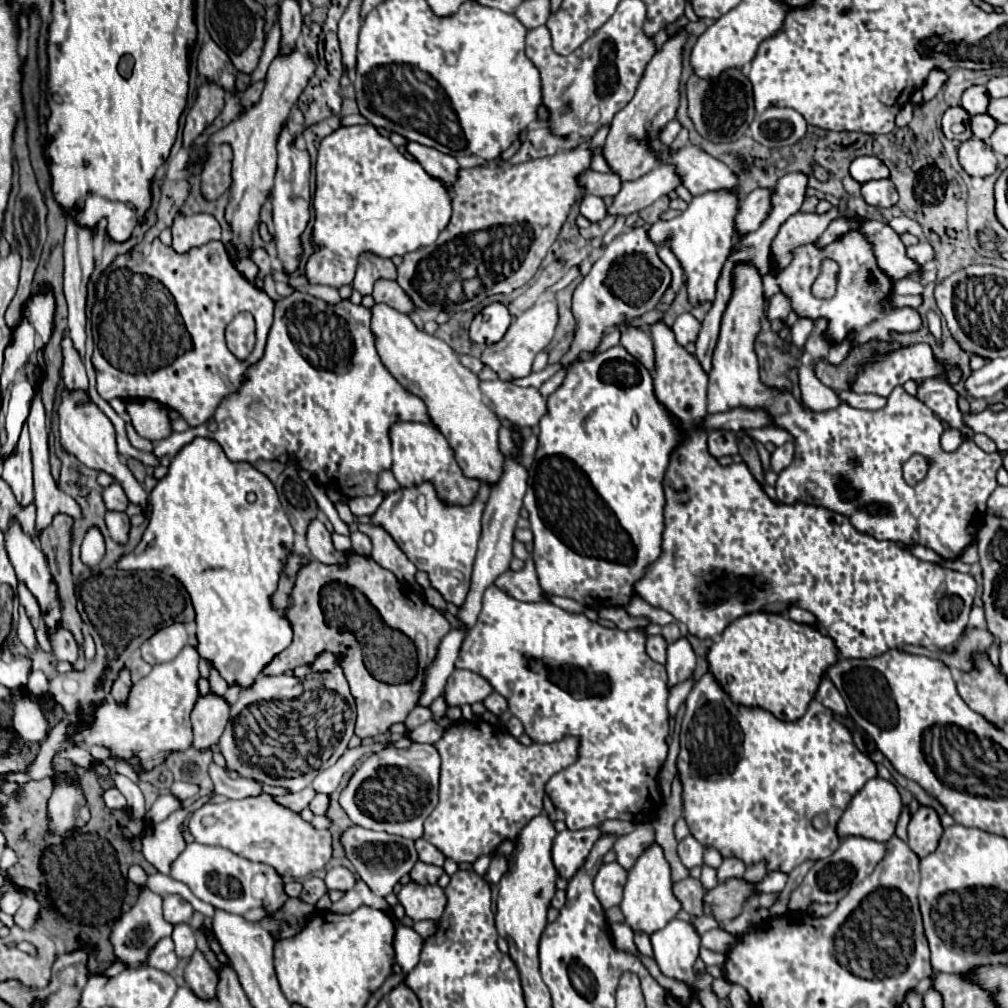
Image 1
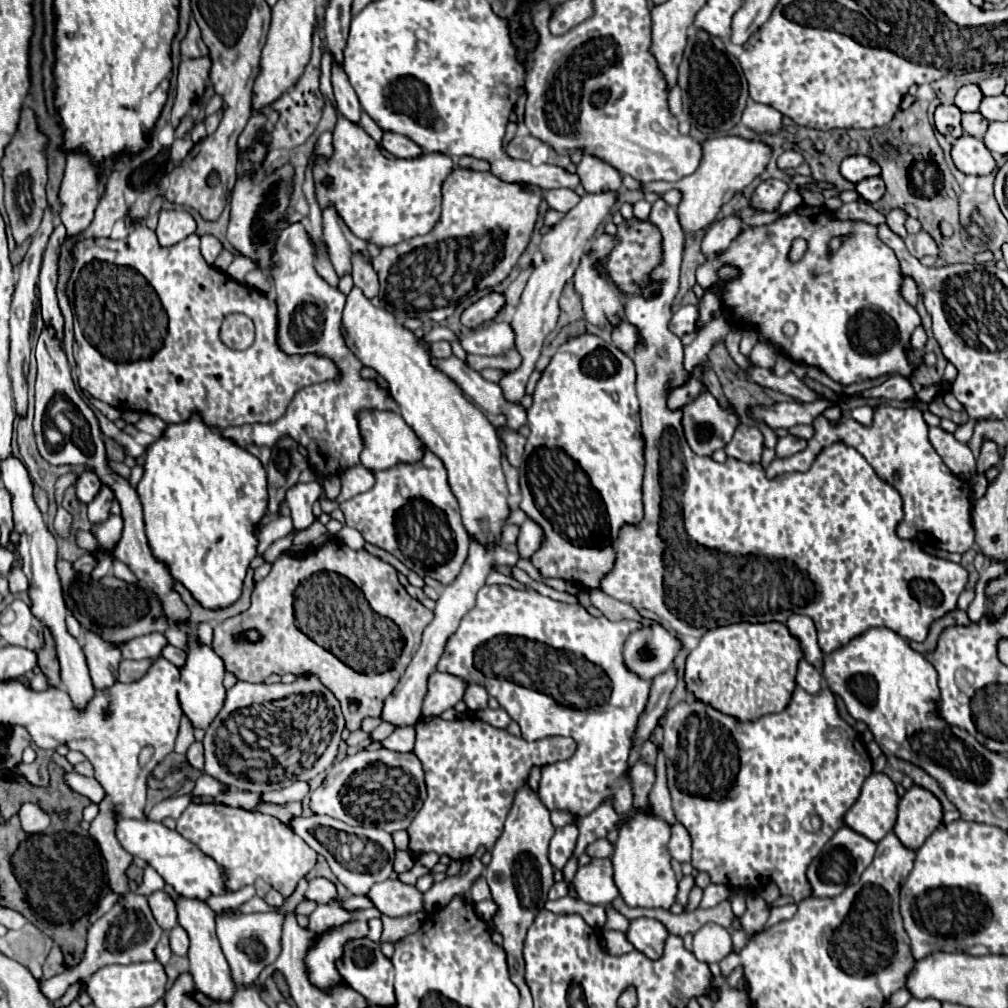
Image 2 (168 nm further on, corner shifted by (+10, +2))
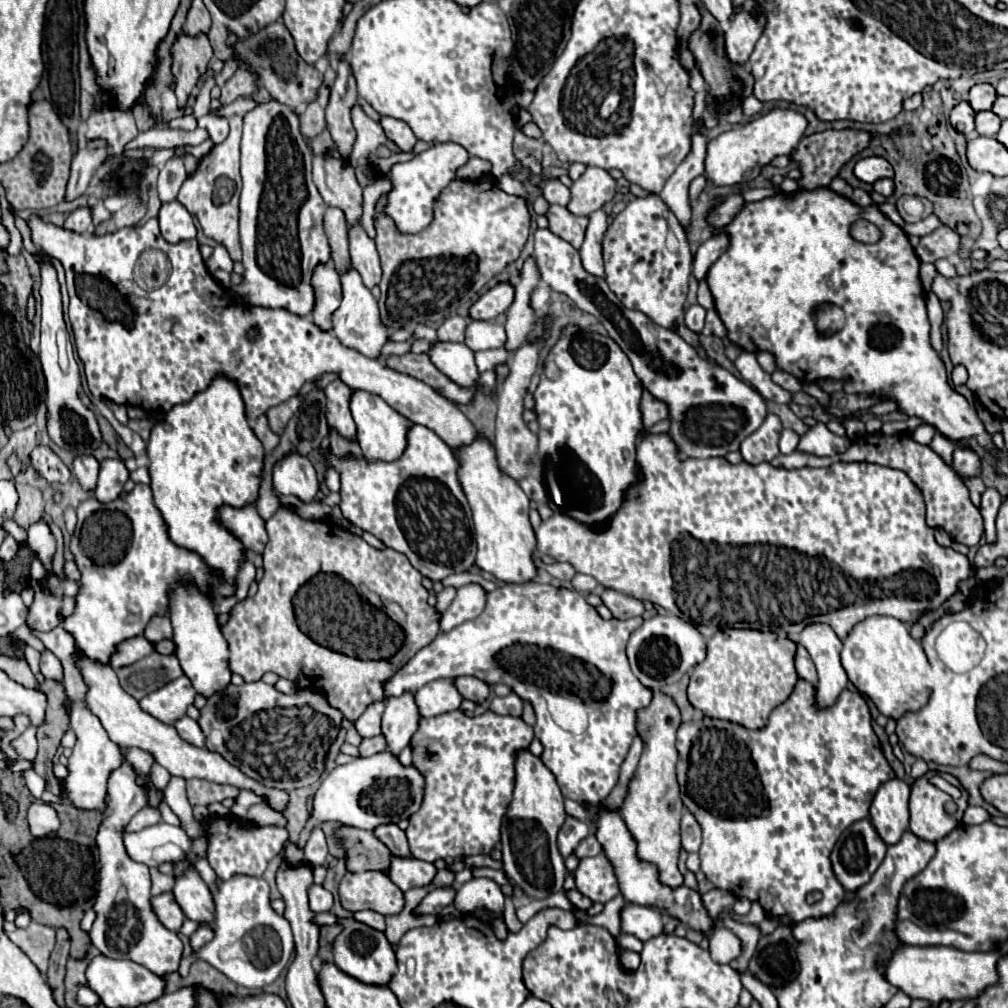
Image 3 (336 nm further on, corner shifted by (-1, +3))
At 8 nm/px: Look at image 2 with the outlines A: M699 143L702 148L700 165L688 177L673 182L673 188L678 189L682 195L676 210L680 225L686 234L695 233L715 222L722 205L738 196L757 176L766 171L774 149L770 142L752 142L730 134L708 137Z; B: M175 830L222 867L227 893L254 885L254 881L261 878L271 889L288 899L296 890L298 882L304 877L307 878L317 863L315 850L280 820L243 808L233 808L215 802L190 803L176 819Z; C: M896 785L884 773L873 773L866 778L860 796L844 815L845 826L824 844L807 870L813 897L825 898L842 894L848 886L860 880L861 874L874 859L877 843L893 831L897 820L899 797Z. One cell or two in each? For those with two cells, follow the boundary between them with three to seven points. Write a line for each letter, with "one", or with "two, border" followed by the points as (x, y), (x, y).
A: one
B: one
C: two, border (845, 826), (848, 825), (876, 843)

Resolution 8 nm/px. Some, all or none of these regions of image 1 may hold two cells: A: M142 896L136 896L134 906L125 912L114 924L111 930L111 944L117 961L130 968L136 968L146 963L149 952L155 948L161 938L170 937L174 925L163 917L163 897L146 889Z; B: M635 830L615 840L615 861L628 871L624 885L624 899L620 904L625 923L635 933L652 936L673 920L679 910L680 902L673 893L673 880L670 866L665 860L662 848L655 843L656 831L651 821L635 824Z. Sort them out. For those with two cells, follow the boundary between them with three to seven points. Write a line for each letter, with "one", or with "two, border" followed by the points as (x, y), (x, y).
A: one
B: two, border (654, 843), (637, 858), (632, 867), (626, 870)

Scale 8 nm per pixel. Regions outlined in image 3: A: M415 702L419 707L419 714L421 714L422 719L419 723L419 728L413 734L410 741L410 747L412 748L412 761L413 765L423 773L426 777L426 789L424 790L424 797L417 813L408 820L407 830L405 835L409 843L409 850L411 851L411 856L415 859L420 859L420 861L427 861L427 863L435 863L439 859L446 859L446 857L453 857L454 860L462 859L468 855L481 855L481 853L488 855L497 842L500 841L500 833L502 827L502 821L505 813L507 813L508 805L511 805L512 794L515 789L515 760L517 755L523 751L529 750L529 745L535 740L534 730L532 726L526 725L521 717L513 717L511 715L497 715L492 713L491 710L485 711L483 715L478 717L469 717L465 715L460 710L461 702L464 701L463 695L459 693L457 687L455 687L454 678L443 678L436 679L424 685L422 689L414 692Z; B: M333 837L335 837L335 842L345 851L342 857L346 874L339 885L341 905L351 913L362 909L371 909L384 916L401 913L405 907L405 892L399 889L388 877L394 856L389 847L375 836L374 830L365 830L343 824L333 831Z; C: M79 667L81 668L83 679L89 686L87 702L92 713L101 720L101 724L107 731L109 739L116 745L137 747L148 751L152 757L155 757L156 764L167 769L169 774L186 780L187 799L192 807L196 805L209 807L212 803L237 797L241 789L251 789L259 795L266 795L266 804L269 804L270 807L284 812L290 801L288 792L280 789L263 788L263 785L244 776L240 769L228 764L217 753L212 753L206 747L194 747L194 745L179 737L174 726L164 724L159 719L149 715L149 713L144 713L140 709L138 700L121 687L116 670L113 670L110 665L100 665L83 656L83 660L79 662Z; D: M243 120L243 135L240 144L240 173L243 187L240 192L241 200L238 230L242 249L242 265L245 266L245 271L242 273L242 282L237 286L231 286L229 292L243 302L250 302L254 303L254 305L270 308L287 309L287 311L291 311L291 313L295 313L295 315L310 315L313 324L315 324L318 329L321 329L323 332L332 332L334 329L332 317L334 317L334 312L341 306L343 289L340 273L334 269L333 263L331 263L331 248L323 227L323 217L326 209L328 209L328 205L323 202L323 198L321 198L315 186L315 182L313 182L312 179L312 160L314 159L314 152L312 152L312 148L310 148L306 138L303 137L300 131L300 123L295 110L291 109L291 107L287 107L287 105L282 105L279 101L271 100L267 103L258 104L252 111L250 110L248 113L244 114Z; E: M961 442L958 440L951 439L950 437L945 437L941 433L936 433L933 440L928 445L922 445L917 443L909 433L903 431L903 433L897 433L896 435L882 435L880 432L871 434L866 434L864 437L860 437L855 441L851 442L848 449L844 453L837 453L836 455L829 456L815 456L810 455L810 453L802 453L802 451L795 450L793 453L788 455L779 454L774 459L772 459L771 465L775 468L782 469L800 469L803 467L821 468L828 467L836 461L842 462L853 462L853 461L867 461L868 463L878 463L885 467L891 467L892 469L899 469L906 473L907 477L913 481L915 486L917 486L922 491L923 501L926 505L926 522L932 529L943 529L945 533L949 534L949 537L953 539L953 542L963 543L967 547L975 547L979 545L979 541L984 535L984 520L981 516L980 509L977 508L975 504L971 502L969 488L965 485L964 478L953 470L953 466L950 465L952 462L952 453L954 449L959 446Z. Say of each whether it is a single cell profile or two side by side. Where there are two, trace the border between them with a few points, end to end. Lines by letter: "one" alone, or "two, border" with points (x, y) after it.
A: two, border (459, 709), (440, 714), (422, 718)
B: two, border (346, 872), (375, 870), (387, 875)
C: two, border (186, 780), (198, 777), (213, 782), (230, 784), (238, 790)
D: two, border (330, 262), (320, 262), (311, 271), (309, 283), (313, 303), (310, 314)
E: two, border (930, 444), (939, 454), (949, 463)

